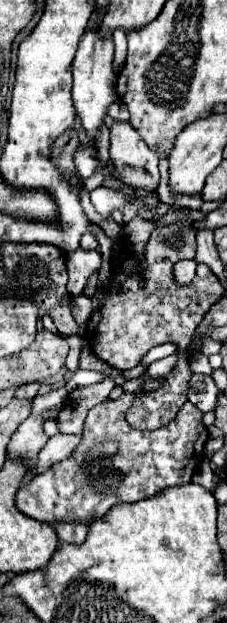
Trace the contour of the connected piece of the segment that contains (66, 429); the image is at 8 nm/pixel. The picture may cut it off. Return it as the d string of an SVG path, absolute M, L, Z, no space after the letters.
M103 379L101 383L71 391L67 401L63 403L63 409L57 415L59 433L81 433L87 411L97 403L105 401L113 387L115 387L113 379Z

